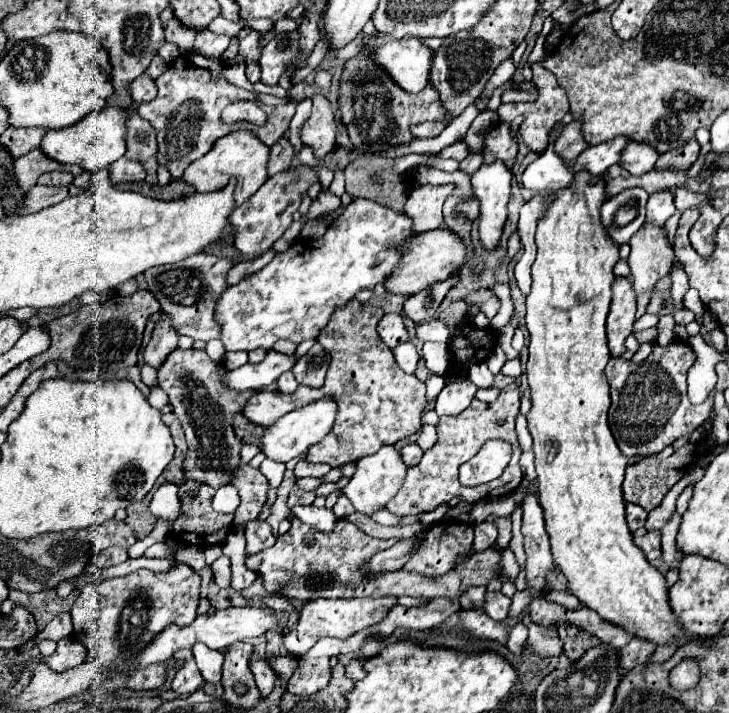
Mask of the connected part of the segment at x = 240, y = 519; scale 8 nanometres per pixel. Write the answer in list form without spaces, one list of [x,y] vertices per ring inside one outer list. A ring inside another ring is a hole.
[[[240,463],[232,479],[232,485],[240,491],[241,503],[233,520],[233,525],[240,528],[248,521],[258,519],[258,515],[262,513],[268,493],[268,481],[260,473],[260,469],[252,469],[248,463]]]

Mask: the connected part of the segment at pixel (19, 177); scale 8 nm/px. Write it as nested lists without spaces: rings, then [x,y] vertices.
[[[34,149],[30,155],[26,155],[22,159],[16,159],[16,163],[14,163],[14,181],[16,181],[18,189],[26,193],[32,185],[36,185],[38,177],[46,171],[68,171],[76,177],[84,169],[80,165],[62,165],[58,161],[46,159],[46,155],[42,155],[40,149]]]

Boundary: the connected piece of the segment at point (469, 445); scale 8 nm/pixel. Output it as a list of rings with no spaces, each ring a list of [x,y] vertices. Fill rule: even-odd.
[[[504,389],[496,401],[492,403],[482,403],[474,399],[470,407],[456,417],[450,419],[440,419],[438,423],[438,443],[424,453],[422,461],[418,467],[408,467],[406,483],[402,491],[390,501],[390,507],[386,507],[394,515],[420,515],[424,511],[434,511],[438,505],[448,503],[454,497],[460,497],[462,501],[474,503],[480,499],[488,497],[500,497],[506,493],[512,493],[520,481],[522,481],[522,471],[520,471],[520,455],[522,449],[518,445],[518,435],[516,435],[516,423],[514,417],[520,411],[520,393],[518,389]],[[502,421],[502,423],[500,423]],[[488,439],[506,439],[512,443],[514,455],[510,461],[510,467],[500,475],[500,479],[494,479],[494,483],[486,483],[482,487],[464,487],[458,481],[458,467],[466,461],[470,461],[478,451],[480,445],[484,445]]]

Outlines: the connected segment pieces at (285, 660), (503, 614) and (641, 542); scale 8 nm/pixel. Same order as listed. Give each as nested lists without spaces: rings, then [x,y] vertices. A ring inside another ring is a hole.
[[[272,657],[272,659],[268,659],[268,663],[272,665],[274,671],[282,671],[284,679],[288,679],[290,677],[288,673],[294,671],[294,667],[298,667],[298,659],[294,659],[294,657]]]
[[[486,593],[484,595],[484,611],[492,617],[492,619],[498,619],[498,621],[502,621],[502,619],[506,619],[508,617],[508,607],[510,607],[510,599],[506,597],[506,595],[502,595],[502,593]]]
[[[648,531],[644,537],[634,537],[634,543],[646,553],[648,561],[654,561],[662,555],[662,547],[660,547],[660,531]]]

